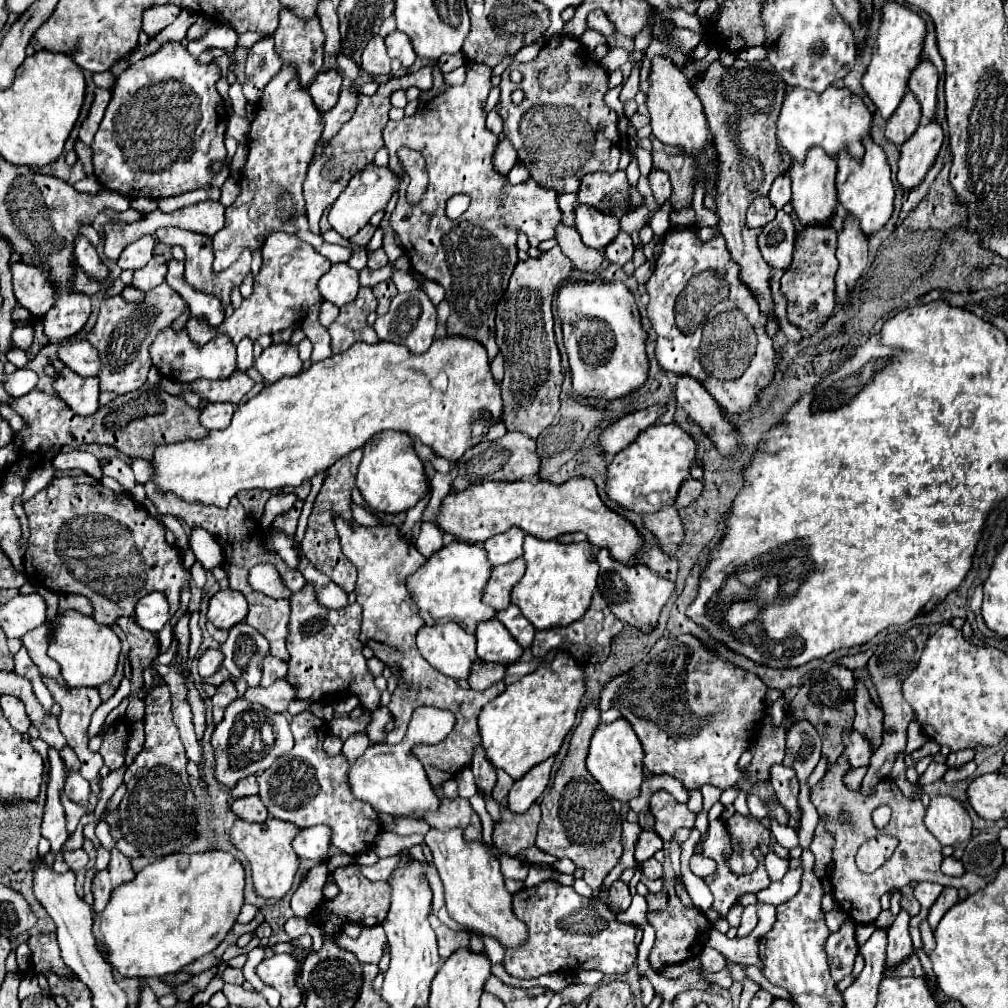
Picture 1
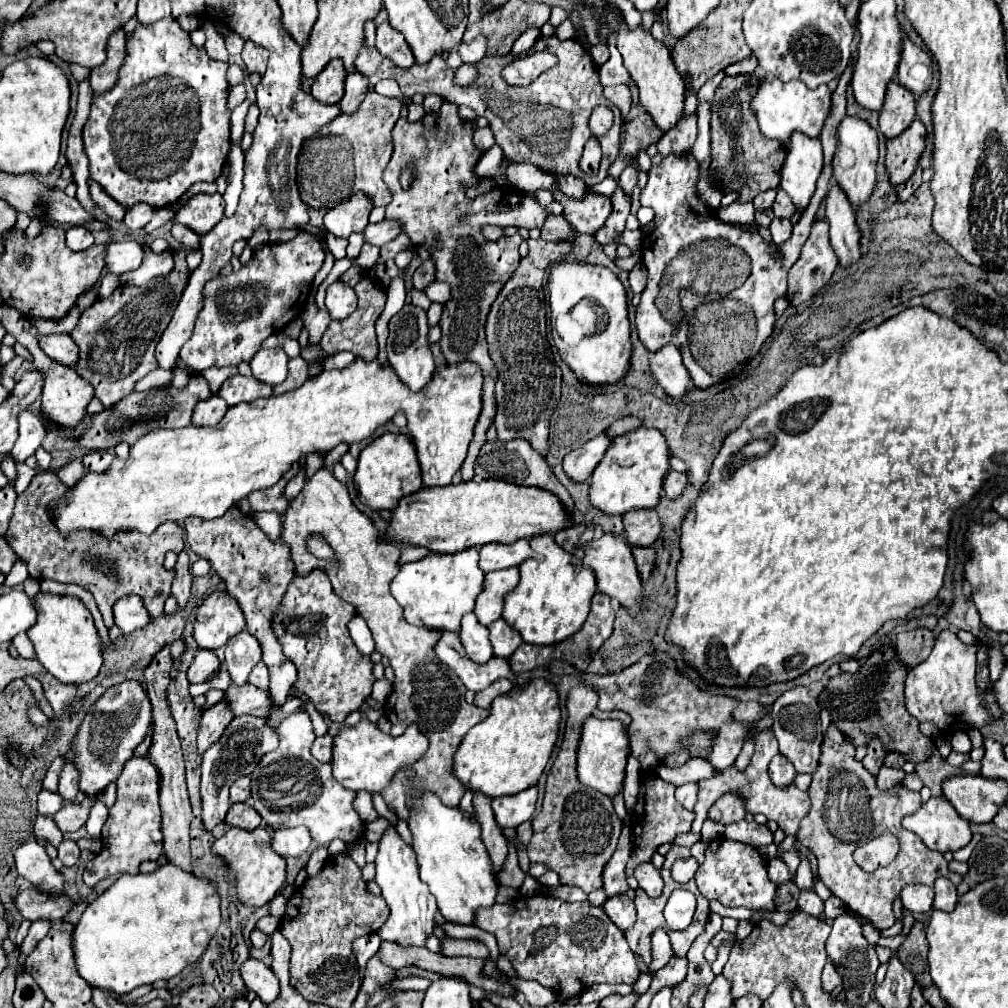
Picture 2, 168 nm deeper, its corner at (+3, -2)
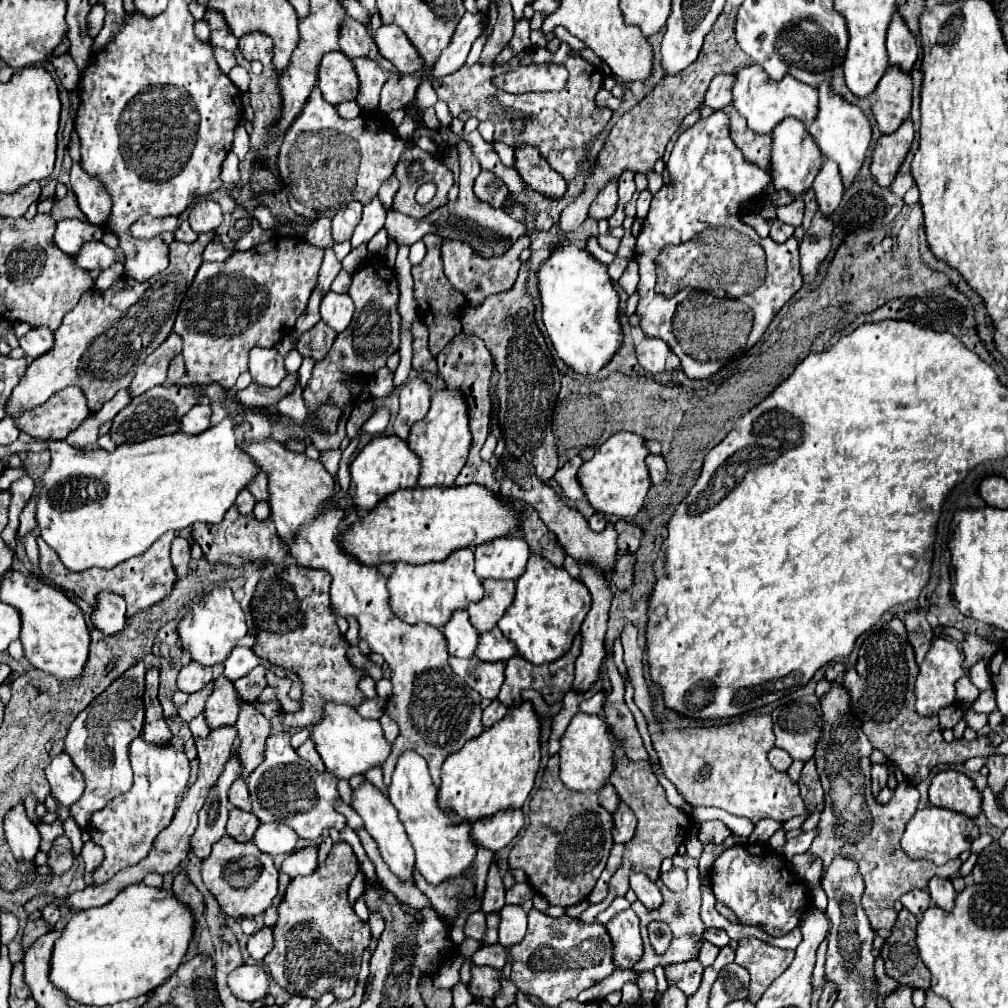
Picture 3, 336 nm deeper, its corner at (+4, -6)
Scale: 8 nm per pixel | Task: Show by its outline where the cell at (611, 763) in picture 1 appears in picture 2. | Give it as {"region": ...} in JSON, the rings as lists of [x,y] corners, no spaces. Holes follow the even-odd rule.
{"region":[[[590,715],[584,721],[580,745],[576,751],[576,773],[578,773],[580,783],[584,783],[608,797],[614,797],[616,793],[622,791],[626,757],[628,757],[628,739],[626,739],[622,723],[610,721],[610,719],[596,719]]]}

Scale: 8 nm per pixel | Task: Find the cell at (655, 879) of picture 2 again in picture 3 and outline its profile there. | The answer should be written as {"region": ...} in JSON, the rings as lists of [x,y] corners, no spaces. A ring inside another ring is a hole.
{"region":[[[643,873],[631,875],[631,889],[637,893],[637,899],[649,909],[657,909],[663,903],[663,895],[659,887],[651,883],[649,877],[643,877]]]}

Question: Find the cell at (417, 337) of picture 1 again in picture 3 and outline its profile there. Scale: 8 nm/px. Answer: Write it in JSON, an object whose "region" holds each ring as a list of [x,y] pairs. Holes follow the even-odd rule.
{"region":[[[419,377],[409,379],[399,389],[401,409],[395,419],[395,433],[401,439],[407,439],[409,427],[429,411],[429,399],[431,399],[431,387],[425,379],[419,379]]]}

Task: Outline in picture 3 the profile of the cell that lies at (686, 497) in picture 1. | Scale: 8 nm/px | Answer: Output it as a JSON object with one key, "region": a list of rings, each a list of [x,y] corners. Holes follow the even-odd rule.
{"region":[[[649,455],[647,467],[649,467],[649,475],[651,475],[653,485],[661,485],[667,479],[667,465],[661,455]]]}

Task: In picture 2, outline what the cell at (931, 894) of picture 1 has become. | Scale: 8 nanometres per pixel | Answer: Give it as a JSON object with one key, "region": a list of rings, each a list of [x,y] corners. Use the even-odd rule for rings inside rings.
{"region":[[[908,885],[902,889],[900,899],[912,913],[930,913],[934,901],[934,889],[928,885]]]}

